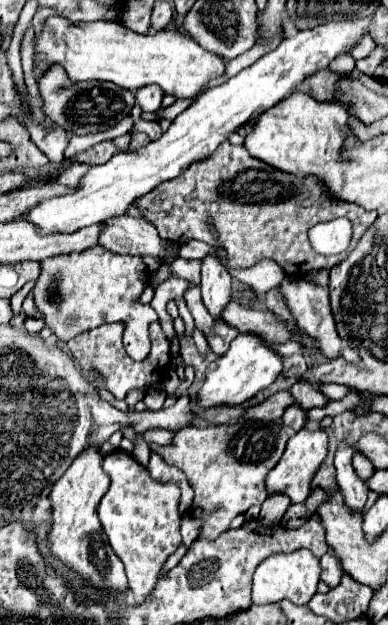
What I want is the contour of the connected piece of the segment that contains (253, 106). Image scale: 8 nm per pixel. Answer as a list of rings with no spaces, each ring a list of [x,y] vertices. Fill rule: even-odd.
[[[371,18],[325,22],[317,28],[301,30],[295,38],[285,38],[277,50],[265,54],[223,86],[207,90],[171,122],[169,130],[159,140],[153,140],[135,152],[115,154],[109,162],[89,168],[71,194],[35,204],[27,214],[19,216],[19,220],[33,224],[39,234],[73,234],[89,224],[99,224],[107,218],[125,214],[137,198],[151,192],[157,184],[177,178],[193,162],[209,158],[223,140],[257,114],[263,114],[281,102],[301,80],[305,80],[305,76],[309,76],[309,72],[327,68],[341,52],[347,54],[361,40],[369,22]]]

